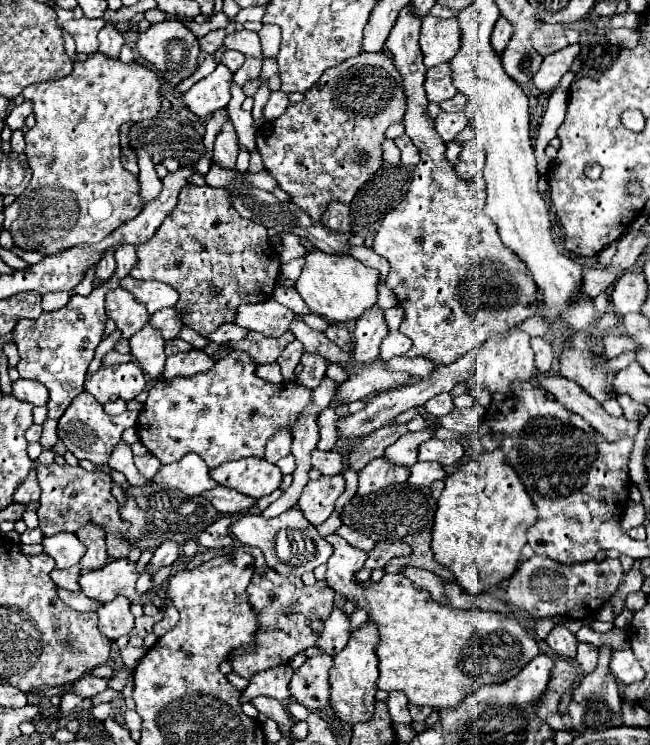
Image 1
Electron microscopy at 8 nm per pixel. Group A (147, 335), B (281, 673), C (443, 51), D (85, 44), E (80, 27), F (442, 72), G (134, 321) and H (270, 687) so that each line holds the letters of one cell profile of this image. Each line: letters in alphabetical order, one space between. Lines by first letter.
A
B H
C
D E
F
G

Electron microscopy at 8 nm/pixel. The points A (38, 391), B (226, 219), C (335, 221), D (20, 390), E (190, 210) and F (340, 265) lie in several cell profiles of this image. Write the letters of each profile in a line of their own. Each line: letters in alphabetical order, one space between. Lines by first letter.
A D
B E
C
F

